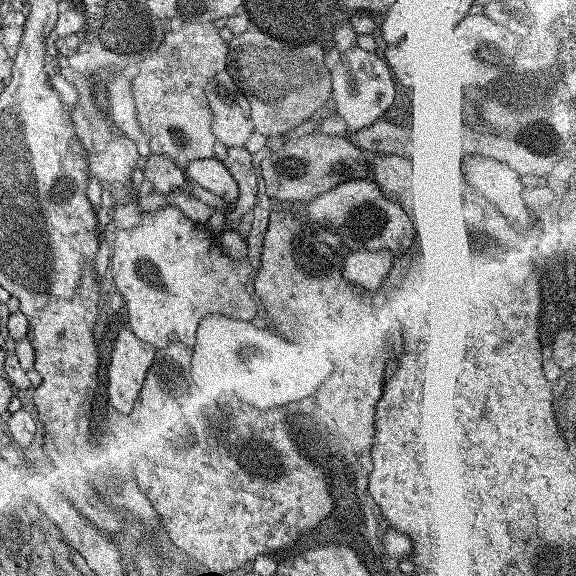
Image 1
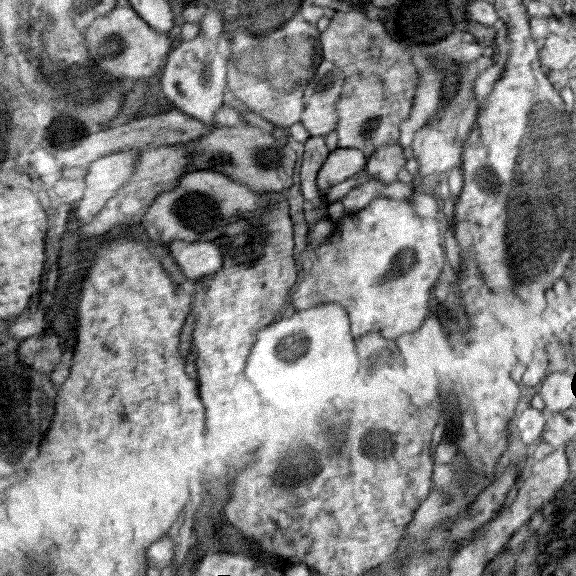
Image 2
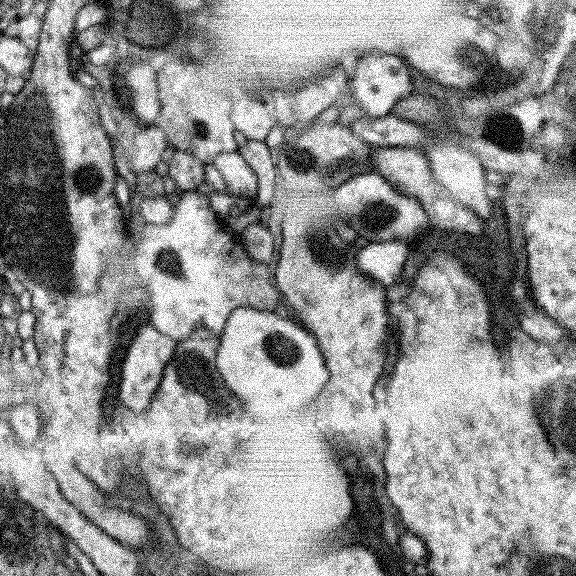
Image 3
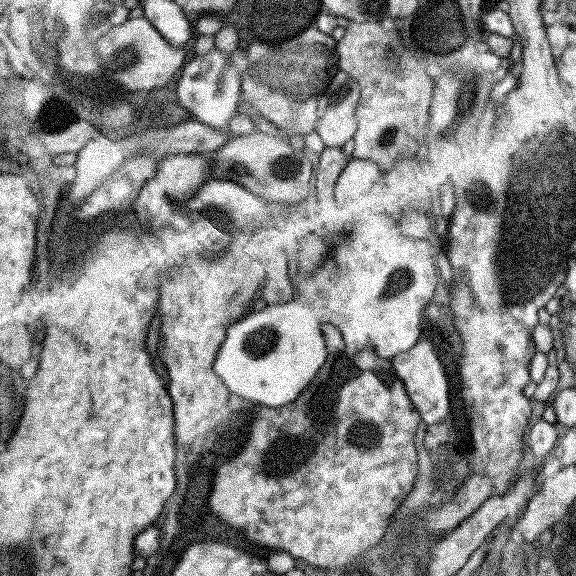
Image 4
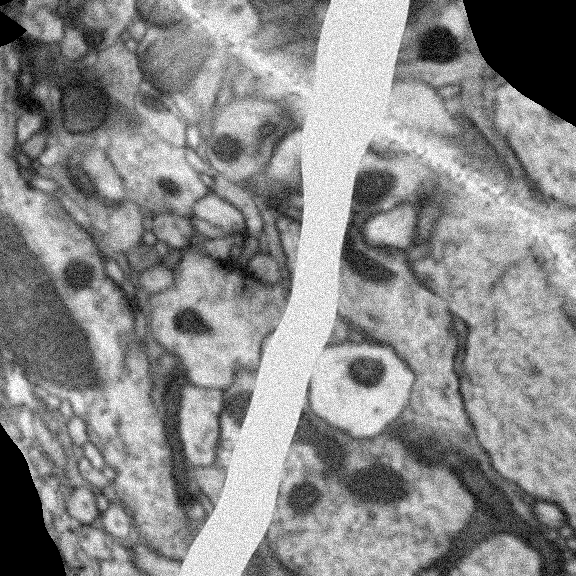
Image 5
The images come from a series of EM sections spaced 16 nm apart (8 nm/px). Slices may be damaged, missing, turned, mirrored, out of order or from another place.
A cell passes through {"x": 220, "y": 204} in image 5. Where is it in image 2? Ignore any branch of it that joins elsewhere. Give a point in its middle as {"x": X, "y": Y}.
{"x": 340, "y": 165}

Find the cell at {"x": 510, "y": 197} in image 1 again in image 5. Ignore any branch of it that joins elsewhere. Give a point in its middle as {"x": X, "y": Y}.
{"x": 411, "y": 101}

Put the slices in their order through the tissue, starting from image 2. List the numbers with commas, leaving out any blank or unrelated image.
2, 1, 4, 5, 3

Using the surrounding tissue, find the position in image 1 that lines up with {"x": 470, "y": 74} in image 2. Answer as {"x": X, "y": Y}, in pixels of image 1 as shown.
{"x": 81, "y": 84}

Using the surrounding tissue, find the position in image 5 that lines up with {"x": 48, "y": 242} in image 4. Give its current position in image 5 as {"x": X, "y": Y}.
{"x": 507, "y": 165}

